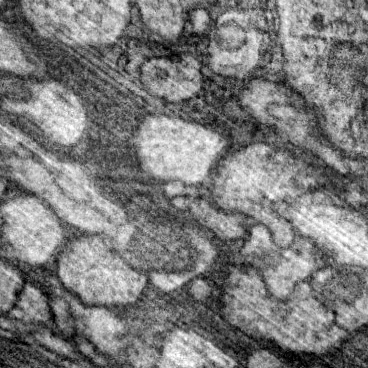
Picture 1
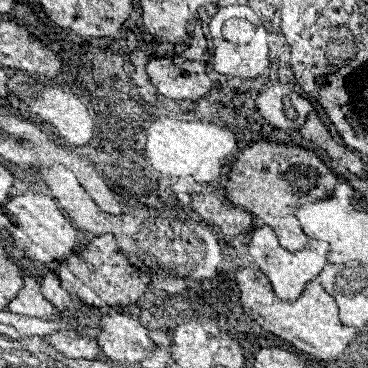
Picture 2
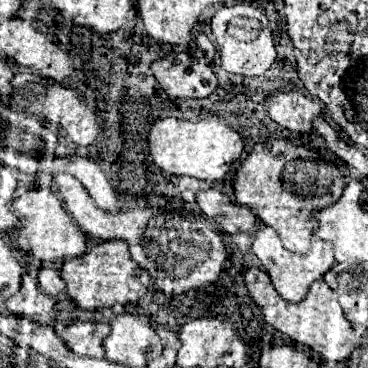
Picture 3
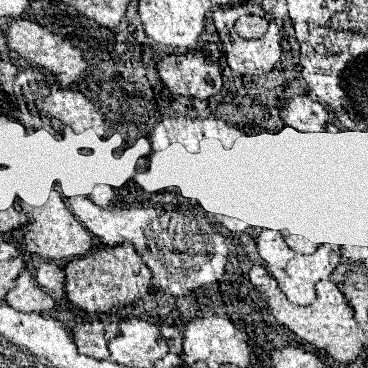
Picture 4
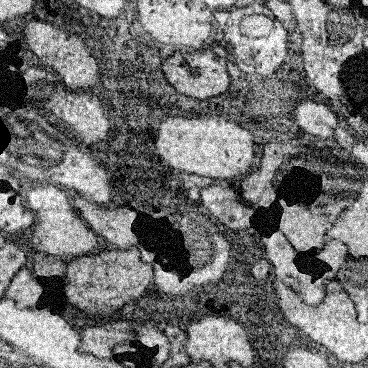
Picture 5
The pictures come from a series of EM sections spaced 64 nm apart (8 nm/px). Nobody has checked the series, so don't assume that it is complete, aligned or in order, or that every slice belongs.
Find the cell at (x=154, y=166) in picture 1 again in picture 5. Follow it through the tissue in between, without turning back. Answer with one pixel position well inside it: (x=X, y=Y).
(x=216, y=148)

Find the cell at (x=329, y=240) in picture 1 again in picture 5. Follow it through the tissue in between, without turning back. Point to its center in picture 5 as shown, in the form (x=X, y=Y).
(x=366, y=231)

